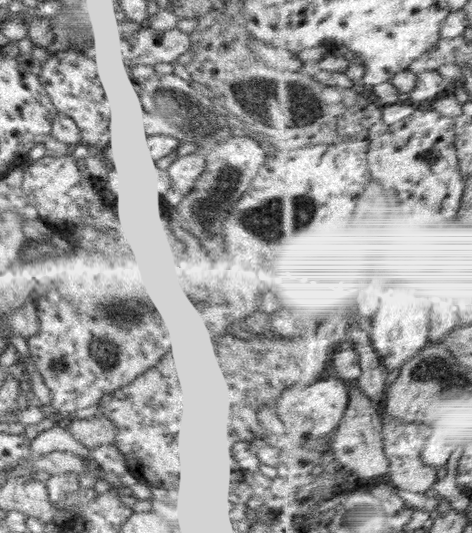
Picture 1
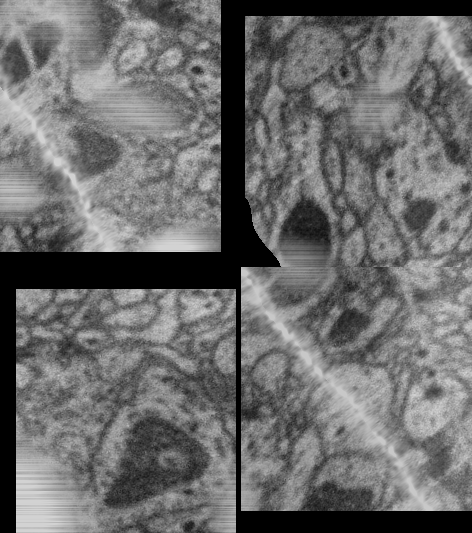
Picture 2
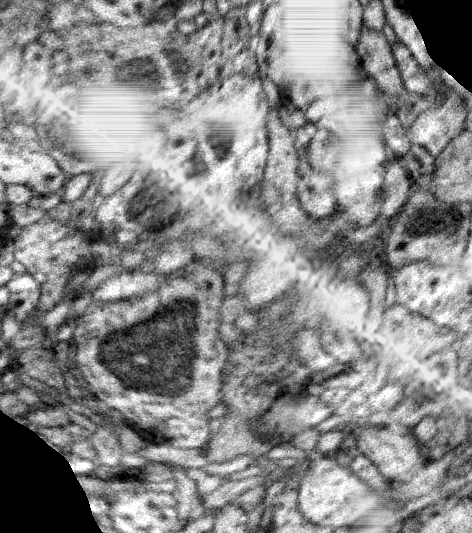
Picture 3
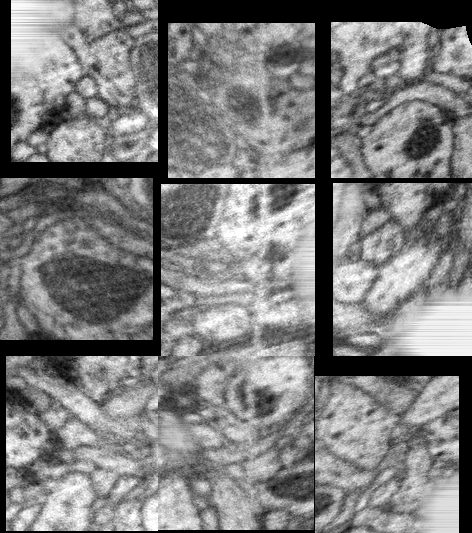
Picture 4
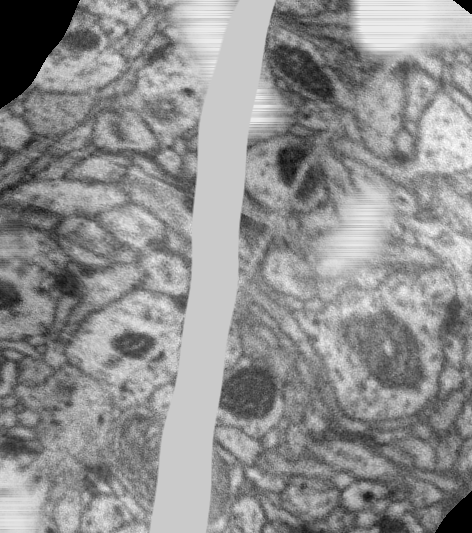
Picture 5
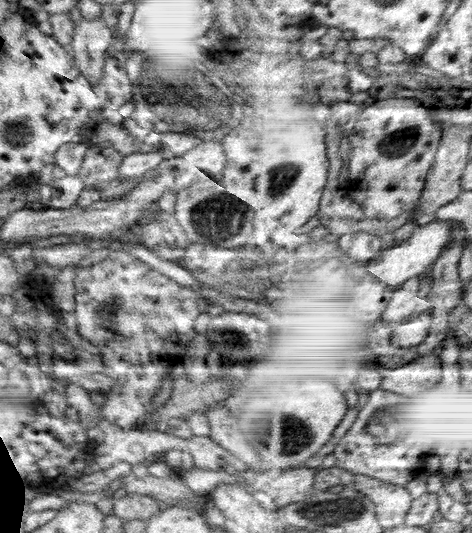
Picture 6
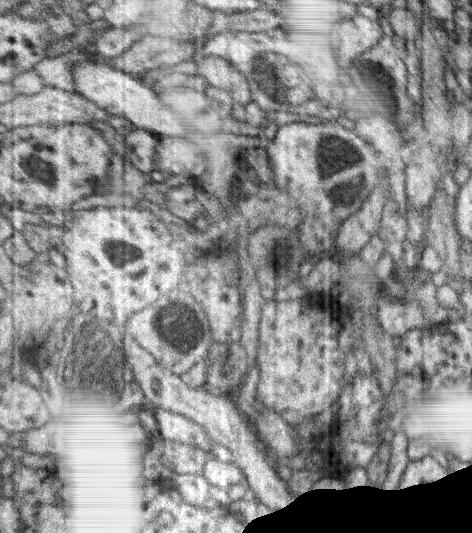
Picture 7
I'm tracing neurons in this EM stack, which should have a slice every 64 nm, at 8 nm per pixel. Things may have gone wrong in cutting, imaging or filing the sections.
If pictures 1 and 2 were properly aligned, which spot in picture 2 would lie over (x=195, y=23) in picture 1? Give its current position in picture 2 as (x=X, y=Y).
(x=178, y=194)

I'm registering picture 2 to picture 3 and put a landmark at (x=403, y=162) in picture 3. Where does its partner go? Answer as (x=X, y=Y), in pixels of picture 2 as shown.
(x=358, y=71)

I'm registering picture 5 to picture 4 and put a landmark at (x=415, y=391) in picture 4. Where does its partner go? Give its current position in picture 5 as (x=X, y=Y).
(x=111, y=90)

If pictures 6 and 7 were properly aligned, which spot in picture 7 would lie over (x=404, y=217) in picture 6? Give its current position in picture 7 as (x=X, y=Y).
(x=98, y=125)

